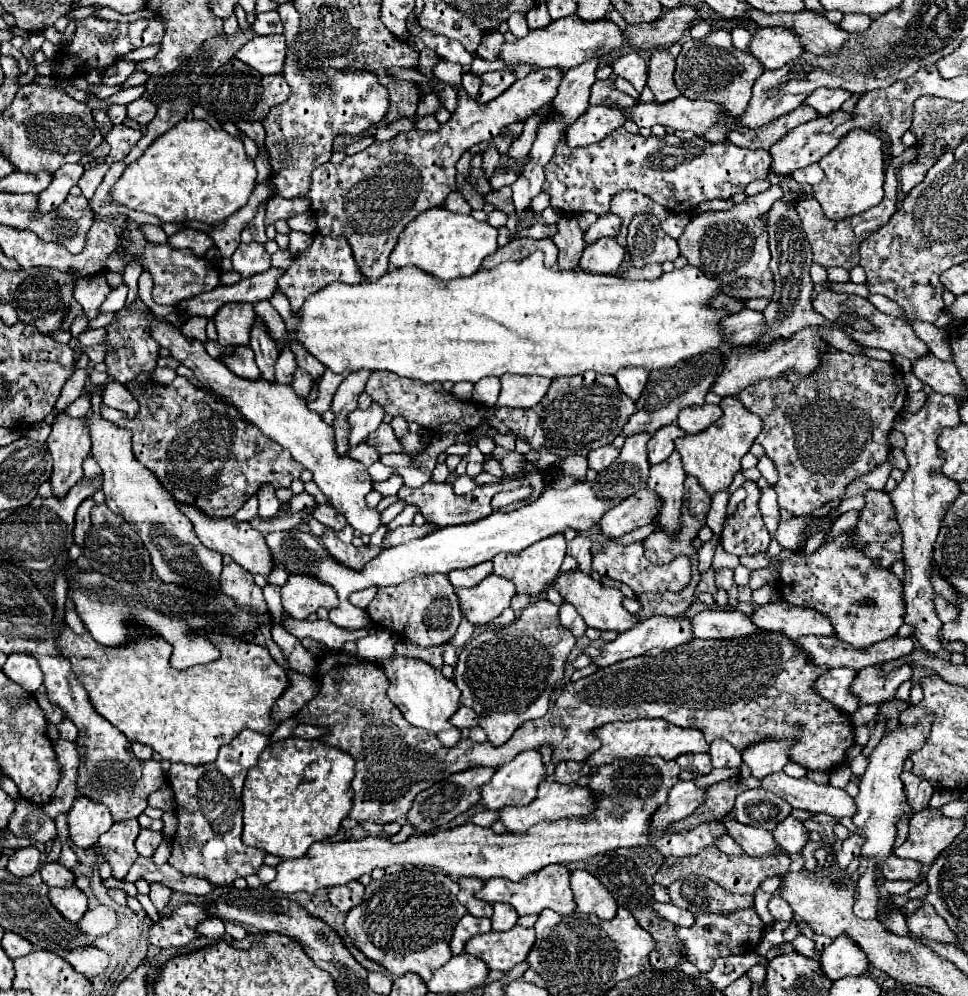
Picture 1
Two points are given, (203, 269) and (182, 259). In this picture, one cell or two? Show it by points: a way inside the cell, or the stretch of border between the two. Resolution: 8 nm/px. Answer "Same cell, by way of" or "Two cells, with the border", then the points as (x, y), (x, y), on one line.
Same cell, by way of (193, 264)

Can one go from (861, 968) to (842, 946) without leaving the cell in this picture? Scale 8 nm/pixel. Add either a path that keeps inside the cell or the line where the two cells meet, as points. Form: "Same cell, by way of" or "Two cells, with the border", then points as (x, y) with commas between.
Same cell, by way of (850, 958)

